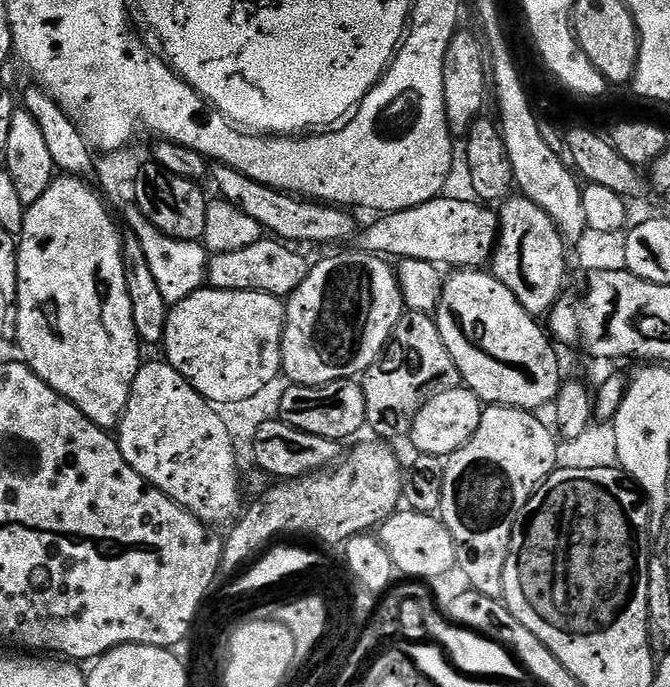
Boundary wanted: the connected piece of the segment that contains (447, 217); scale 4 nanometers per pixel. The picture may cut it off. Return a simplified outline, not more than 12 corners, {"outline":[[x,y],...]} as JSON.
{"outline":[[439,195],[386,212],[359,251],[452,270],[491,261],[500,217]]}

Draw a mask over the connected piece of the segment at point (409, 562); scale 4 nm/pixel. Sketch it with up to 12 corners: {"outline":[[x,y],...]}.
{"outline":[[397,510],[378,528],[397,573],[457,567],[443,520]]}

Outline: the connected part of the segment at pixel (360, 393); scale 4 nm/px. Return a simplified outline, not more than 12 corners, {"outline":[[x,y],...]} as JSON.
{"outline":[[364,385],[289,386],[279,419],[346,442],[368,423]]}

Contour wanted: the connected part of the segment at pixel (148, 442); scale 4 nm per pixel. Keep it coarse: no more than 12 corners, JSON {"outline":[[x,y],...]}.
{"outline":[[163,359],[141,363],[122,458],[209,526],[235,521],[238,445]]}

